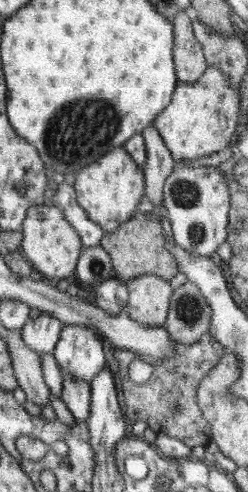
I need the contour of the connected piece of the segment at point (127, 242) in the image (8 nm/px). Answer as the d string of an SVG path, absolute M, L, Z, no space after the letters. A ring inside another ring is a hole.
M137 210L132 219L121 223L117 230L105 232L100 245L111 255L114 270L122 281L127 282L143 275L157 275L169 281L180 272L178 260L168 249L161 220L155 212Z

